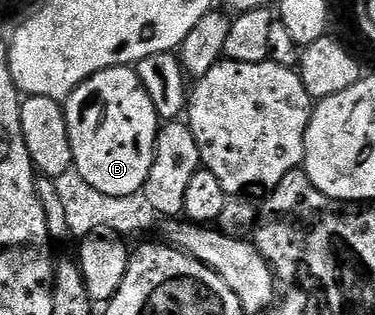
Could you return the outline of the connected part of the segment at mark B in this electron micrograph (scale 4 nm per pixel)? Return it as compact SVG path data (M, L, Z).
M130 67L100 71L70 93L64 108L74 168L84 179L106 198L143 192L152 171L160 118L137 72Z

